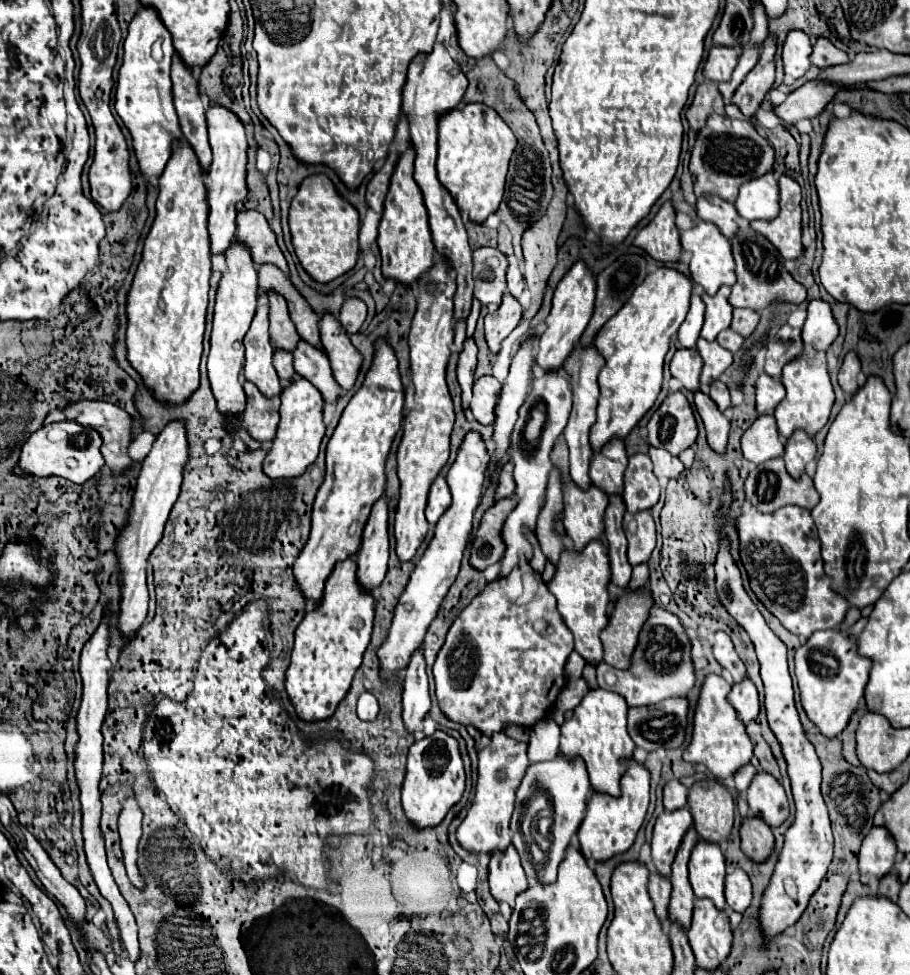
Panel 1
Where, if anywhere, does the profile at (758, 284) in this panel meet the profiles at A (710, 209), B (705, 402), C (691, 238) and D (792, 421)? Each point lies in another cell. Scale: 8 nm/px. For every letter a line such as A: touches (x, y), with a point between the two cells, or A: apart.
A: touches (735, 231)
B: apart
C: touches (734, 262)
D: apart

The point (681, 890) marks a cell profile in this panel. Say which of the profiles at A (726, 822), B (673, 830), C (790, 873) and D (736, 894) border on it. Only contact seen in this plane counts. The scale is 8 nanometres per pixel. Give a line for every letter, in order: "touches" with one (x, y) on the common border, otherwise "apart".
A: touches (695, 832)
B: touches (678, 850)
C: apart
D: apart

